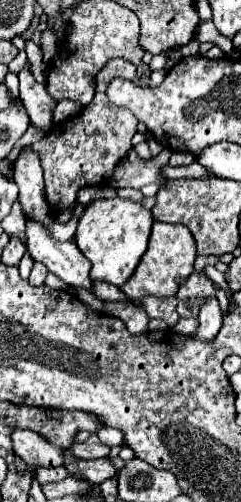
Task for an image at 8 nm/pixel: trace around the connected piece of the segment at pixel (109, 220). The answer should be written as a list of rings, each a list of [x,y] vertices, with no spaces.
[[[119,196],[111,200],[89,202],[79,220],[75,244],[83,252],[83,256],[93,264],[89,274],[91,280],[105,280],[109,284],[123,286],[147,250],[151,224],[153,216],[149,210],[143,208],[141,202],[125,200]]]

